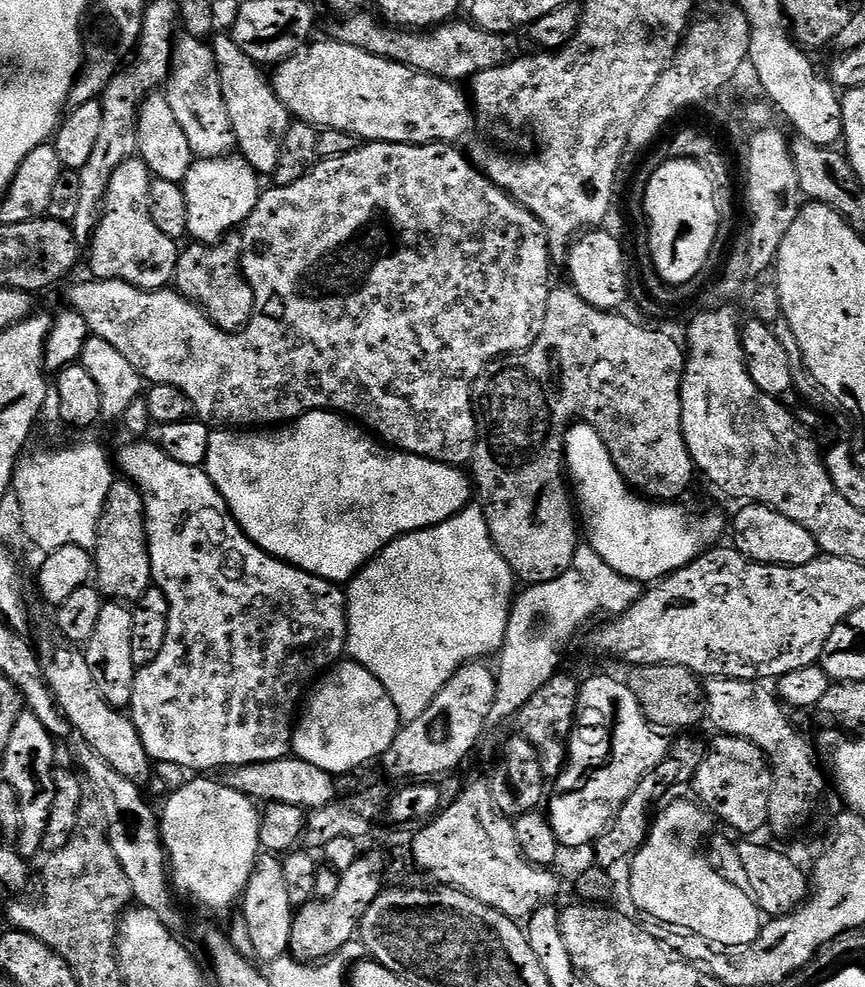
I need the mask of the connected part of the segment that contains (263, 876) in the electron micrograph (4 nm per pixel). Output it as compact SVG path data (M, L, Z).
M261 855L242 897L242 915L246 920L251 943L256 951L256 960L264 966L273 964L278 958L289 955L288 947L290 946L294 909L290 904L289 887L286 886L283 866L284 861L279 855Z

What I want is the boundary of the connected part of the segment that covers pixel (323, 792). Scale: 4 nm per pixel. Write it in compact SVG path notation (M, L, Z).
M295 754L283 756L269 764L253 764L251 768L234 768L225 771L223 783L230 785L234 790L246 794L252 800L269 804L285 804L298 806L305 810L323 810L329 804L337 803L337 777L326 770L318 770L318 766L310 766L310 762L299 760Z

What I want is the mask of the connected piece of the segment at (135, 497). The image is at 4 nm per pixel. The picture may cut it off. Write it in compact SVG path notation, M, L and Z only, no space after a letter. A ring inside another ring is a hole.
M116 478L106 496L94 549L94 584L112 602L139 602L153 587L144 499L127 478Z

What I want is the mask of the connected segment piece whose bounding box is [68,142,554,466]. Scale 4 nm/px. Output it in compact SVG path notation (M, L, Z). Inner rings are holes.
M364 142L352 152L321 160L292 184L272 186L269 192L268 189L261 191L258 206L242 228L244 274L256 291L256 311L252 313L252 321L239 332L222 331L199 304L187 300L171 287L153 290L122 280L87 278L69 290L68 300L72 303L69 305L86 319L91 335L110 342L114 350L125 355L126 360L140 371L145 381L177 387L195 404L196 416L209 426L220 430L244 430L256 425L280 426L308 412L339 412L359 422L393 449L443 464L471 465L478 443L478 416L474 411L472 383L485 375L489 364L513 352L525 352L540 337L554 287L553 241L535 214L501 190L458 149L446 143Z

